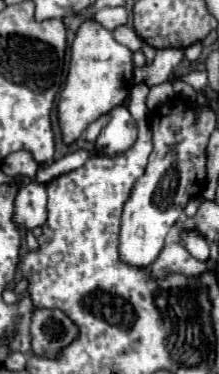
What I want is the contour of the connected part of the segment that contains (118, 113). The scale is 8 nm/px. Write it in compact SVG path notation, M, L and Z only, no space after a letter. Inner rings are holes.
M115 107L111 111L109 125L97 137L97 149L101 155L117 155L127 151L137 139L137 123L127 107Z

